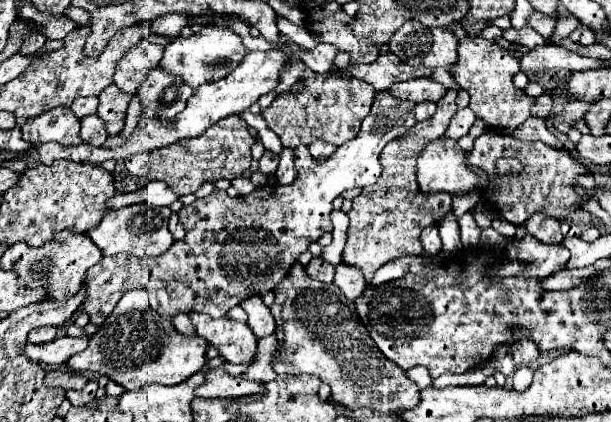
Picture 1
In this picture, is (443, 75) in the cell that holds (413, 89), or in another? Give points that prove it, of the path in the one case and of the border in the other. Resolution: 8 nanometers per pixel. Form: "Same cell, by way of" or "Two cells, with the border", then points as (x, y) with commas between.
Two cells, with the border (428, 78), (432, 79), (432, 81), (436, 81), (436, 83), (440, 83), (440, 85), (443, 85), (446, 88), (446, 90)

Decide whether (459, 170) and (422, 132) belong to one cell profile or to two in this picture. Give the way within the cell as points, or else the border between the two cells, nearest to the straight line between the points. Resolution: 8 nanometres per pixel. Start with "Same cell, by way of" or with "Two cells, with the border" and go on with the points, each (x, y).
Two cells, with the border (442, 138), (427, 145), (421, 153), (416, 166), (417, 183), (423, 195), (446, 194), (446, 196), (451, 196), (452, 198)

